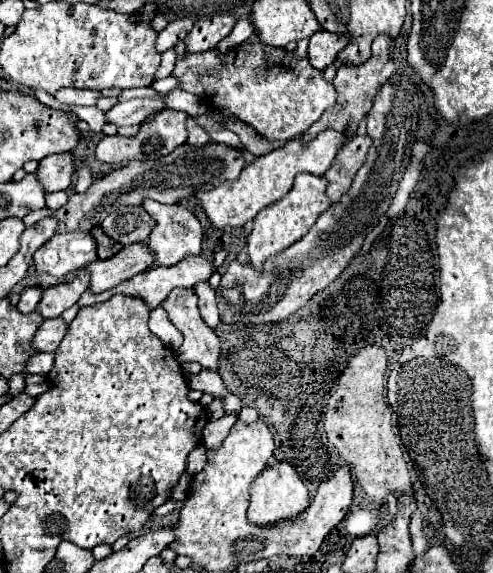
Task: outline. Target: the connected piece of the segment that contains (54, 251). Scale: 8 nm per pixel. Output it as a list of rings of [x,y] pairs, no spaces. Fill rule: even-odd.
[[[63,233],[51,237],[33,255],[37,271],[65,275],[97,261],[97,243],[91,233]]]

